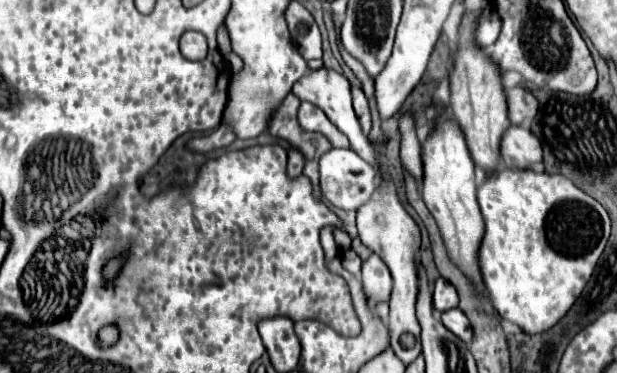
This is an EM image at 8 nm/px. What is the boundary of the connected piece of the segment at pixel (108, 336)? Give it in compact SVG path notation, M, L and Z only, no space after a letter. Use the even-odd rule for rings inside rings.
M106 326L98 332L98 342L102 348L106 346L114 346L114 342L118 342L118 326Z

